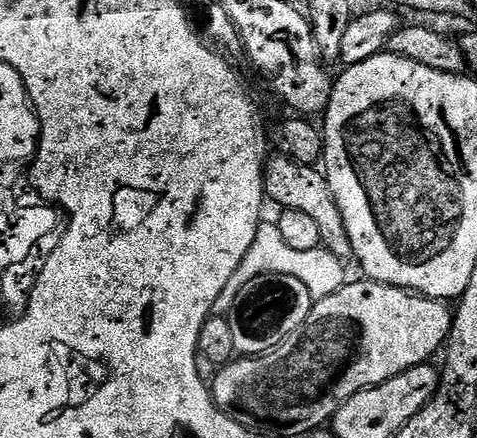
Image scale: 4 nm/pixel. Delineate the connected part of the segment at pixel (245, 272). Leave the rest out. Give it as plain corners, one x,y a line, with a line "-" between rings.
277,222
262,224
254,239
249,242
250,247
248,253
245,254
244,261
241,262
236,269
236,273
228,279
228,283
221,290
220,297
214,303
213,314
218,317
224,317
233,311
235,301
239,297
239,293
250,283
261,279
267,275
284,275
294,276
297,280
303,281
306,288
310,291
311,298
319,299
324,296
331,295
342,286
345,286
346,277
344,277
345,264
343,260
336,258
326,248
318,248
316,250
296,250
291,249
284,242
281,236

